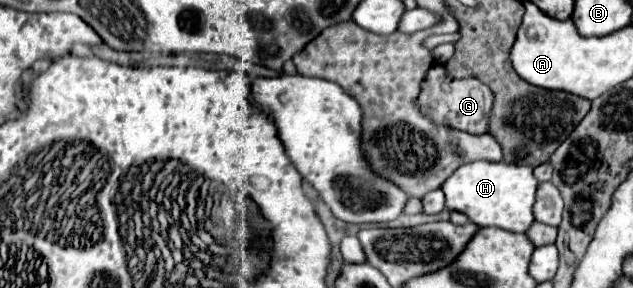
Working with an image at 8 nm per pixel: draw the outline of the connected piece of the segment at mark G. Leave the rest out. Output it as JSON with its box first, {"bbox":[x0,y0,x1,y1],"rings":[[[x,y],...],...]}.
{"bbox":[419,65,495,135],"rings":[[[435,65],[433,69],[429,69],[427,79],[423,81],[419,105],[437,123],[445,123],[453,129],[461,129],[467,133],[483,135],[489,131],[489,113],[493,107],[493,99],[495,99],[493,91],[479,79],[475,79],[475,77],[455,79],[445,71],[445,65]]]}

